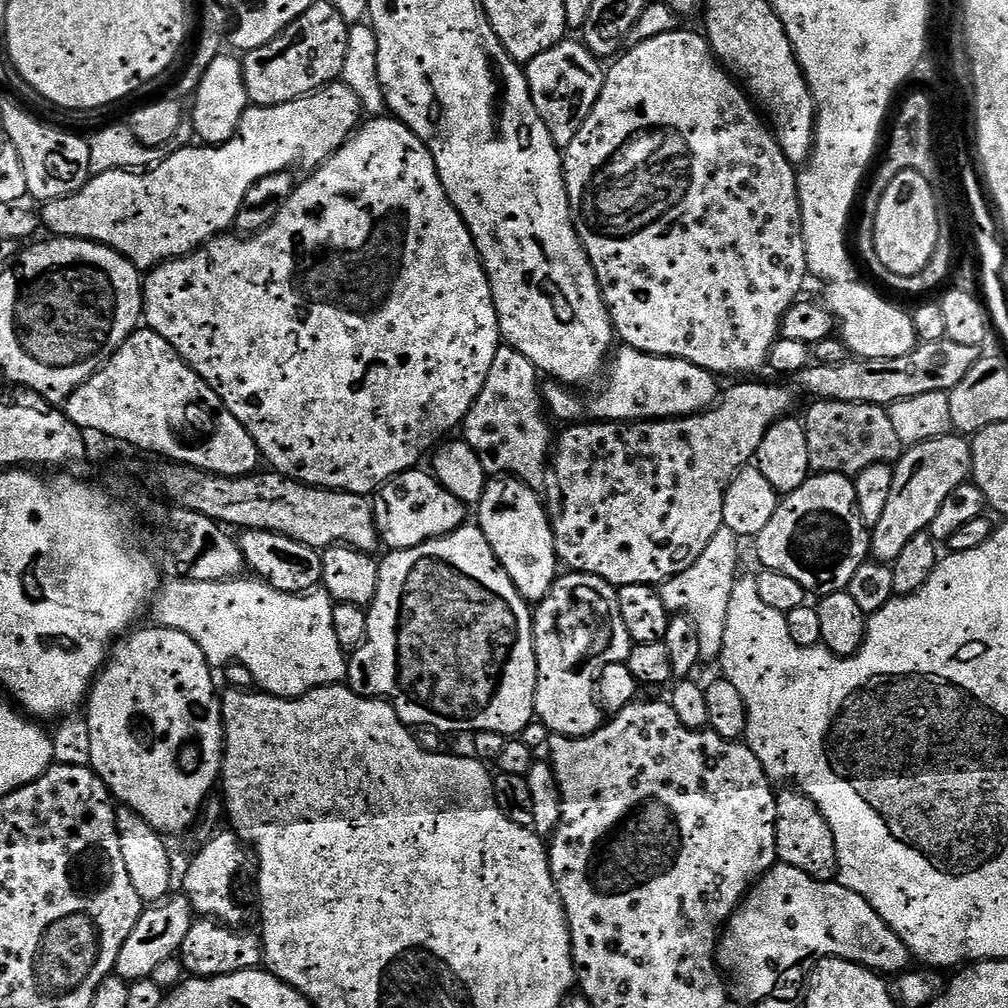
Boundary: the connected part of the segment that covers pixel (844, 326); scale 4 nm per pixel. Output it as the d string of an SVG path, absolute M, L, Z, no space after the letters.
M859 279L831 282L828 293L822 298L827 309L835 316L839 339L843 340L853 357L862 360L874 358L902 358L916 349L918 337L914 322L907 311L891 304L884 296L879 296L872 288L859 284Z

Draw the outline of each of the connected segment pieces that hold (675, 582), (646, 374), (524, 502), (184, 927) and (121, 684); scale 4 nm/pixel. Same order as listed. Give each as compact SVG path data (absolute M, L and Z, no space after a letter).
M721 527L694 566L667 580L658 588L662 602L670 614L686 615L694 622L701 645L701 659L706 662L717 661L721 654L730 597L740 574L740 544L740 537L728 527Z
M627 346L615 349L606 370L607 376L604 389L588 404L588 412L592 415L589 417L596 422L674 420L677 416L698 416L718 400L717 377L702 366L669 356L651 356Z
M502 476L487 481L478 503L478 526L482 534L486 534L490 550L494 550L502 570L510 574L510 582L514 582L518 594L532 606L539 605L540 601L548 597L558 579L550 512L548 516L543 502L536 496L539 496L537 489L529 484L523 484L513 476Z
M183 894L176 895L145 907L141 911L134 930L130 930L130 938L126 938L126 942L122 942L122 950L118 950L115 975L129 982L147 980L160 963L179 953L182 942L186 942L186 934L190 934L194 913L188 897Z
M151 627L125 635L111 649L104 667L100 669L100 674L89 691L86 701L86 709L88 708L86 719L90 730L90 758L92 759L90 767L93 772L98 773L109 792L121 805L134 810L142 819L150 822L150 826L156 832L169 834L168 832L186 831L195 822L196 815L199 812L201 815L202 809L209 803L208 795L211 794L212 787L215 784L217 787L221 783L224 767L224 715L220 709L222 696L219 691L216 693L216 680L212 677L214 669L206 662L206 654L198 650L198 642L193 642L191 638L186 638L186 634L173 628Z

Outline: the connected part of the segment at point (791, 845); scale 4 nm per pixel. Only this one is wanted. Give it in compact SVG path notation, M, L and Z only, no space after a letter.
M788 790L792 792L780 792L776 798L776 805L778 806L778 818L776 819L776 855L779 863L789 864L794 866L798 870L802 870L806 874L810 874L815 880L832 880L838 872L838 854L836 853L836 843L834 842L834 830L830 830L830 826L826 822L826 818L818 810L818 806L809 796L805 796L803 792L799 790Z

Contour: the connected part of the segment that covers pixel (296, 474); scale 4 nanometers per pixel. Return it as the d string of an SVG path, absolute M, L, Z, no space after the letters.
M388 114L365 119L329 160L305 176L270 226L245 236L215 236L190 255L151 269L142 280L142 320L170 342L172 349L222 398L226 410L246 426L271 471L300 484L368 496L398 474L413 471L428 451L427 456L463 425L470 406L482 394L494 354L502 346L500 323L476 240L450 202L430 150L402 121Z

